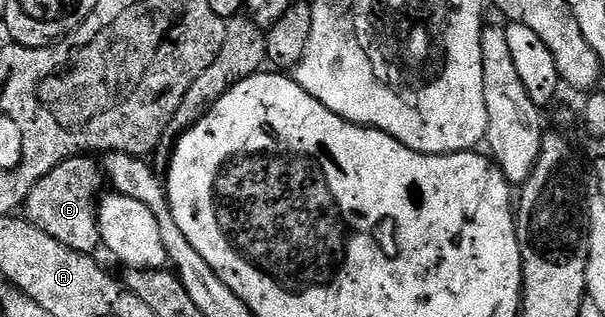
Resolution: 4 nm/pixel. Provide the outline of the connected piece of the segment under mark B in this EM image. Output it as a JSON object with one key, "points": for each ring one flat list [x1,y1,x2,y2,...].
{"points":[[89,159,65,160,44,179,36,182,26,199,24,216,31,224,44,230,48,238,56,238,56,242,68,250,94,254,102,243,102,236,98,232,98,176,86,160]]}

